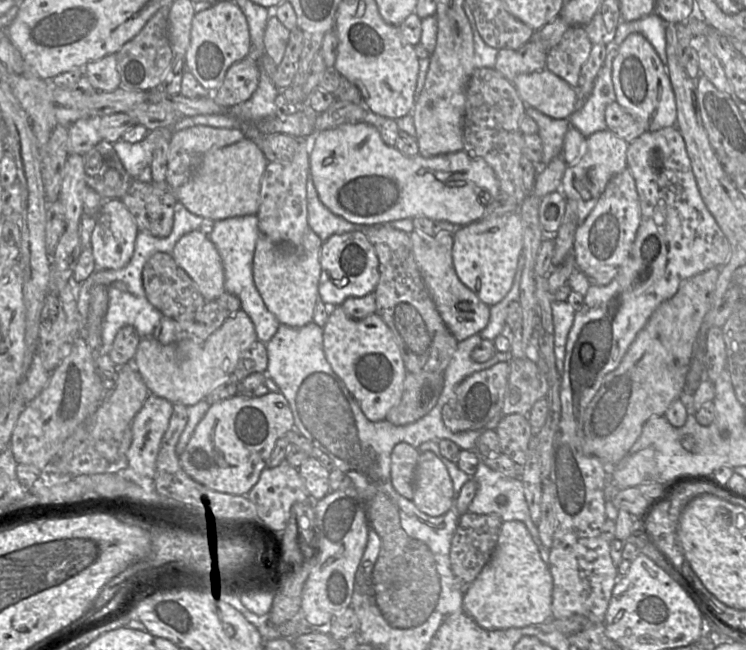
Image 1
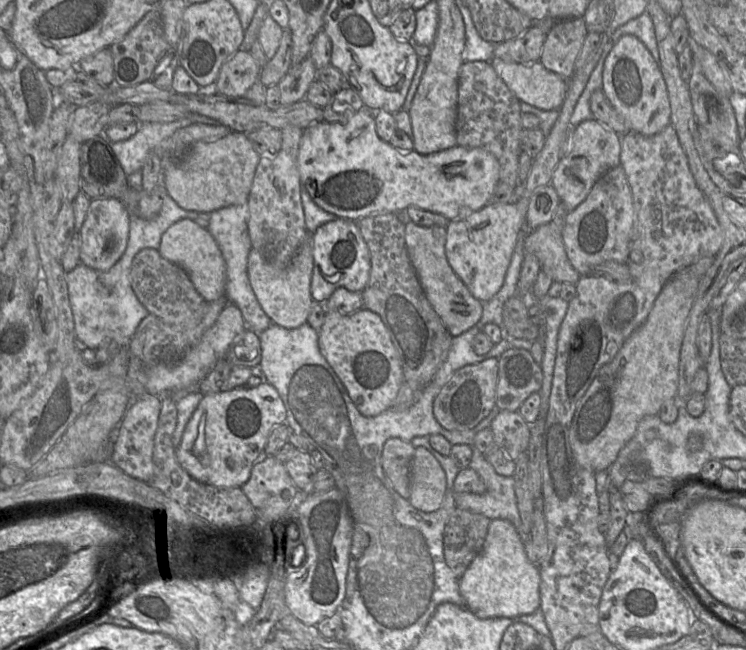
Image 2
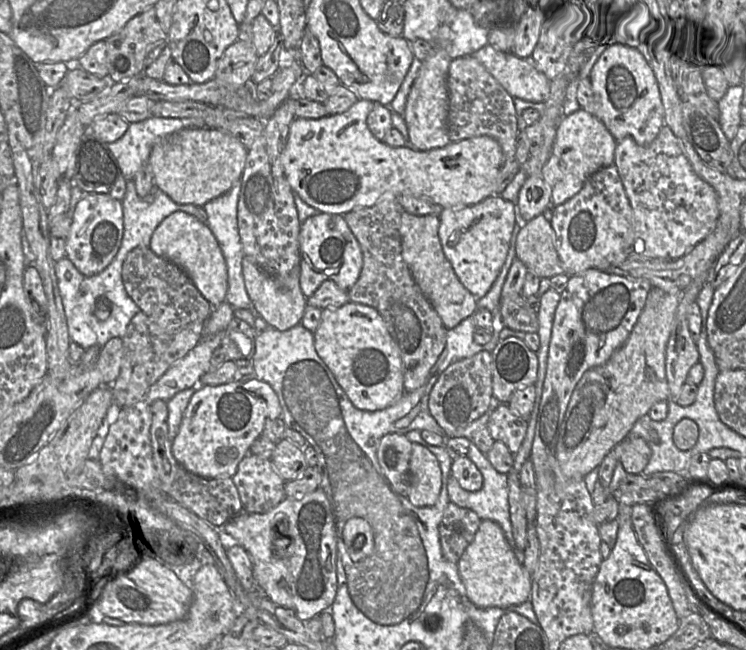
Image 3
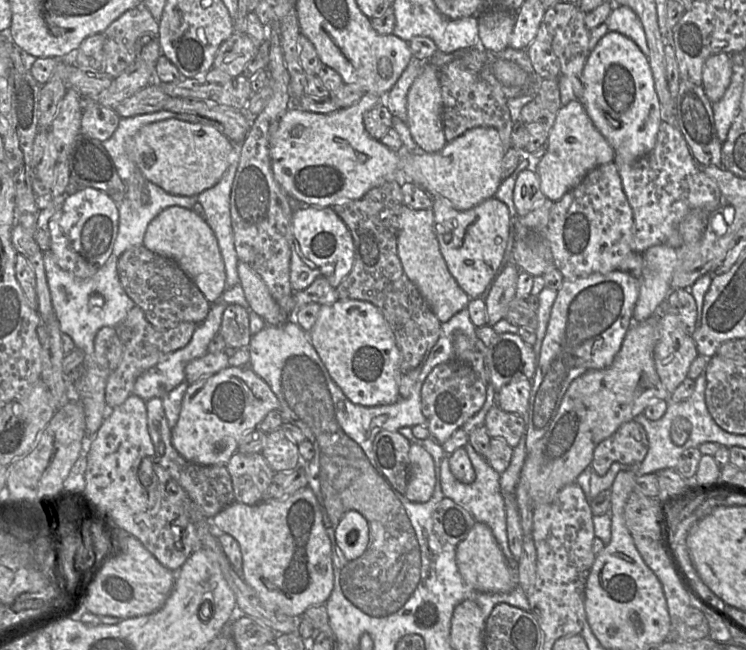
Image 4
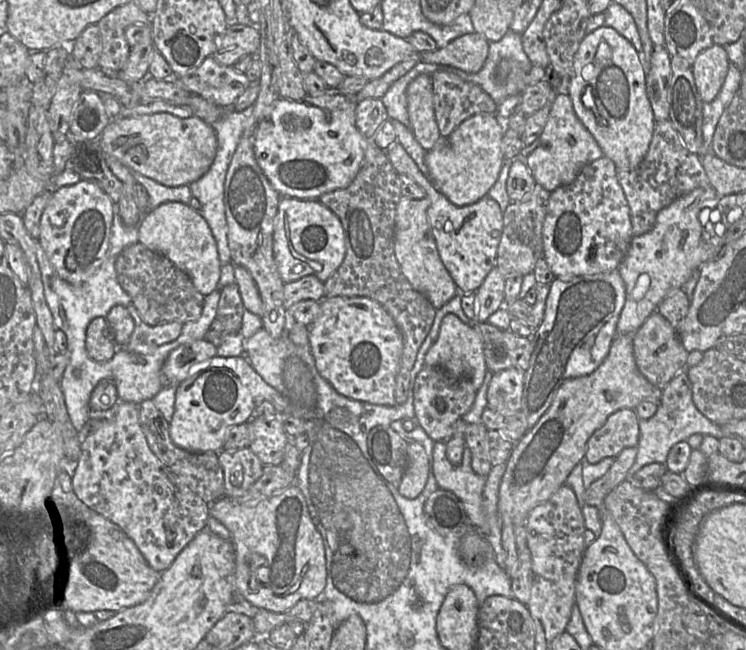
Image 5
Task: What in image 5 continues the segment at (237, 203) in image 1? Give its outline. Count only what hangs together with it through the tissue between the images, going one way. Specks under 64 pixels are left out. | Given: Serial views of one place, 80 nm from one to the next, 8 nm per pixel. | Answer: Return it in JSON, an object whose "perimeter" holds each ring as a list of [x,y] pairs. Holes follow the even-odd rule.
{"perimeter":[[[167,112],[113,118],[98,141],[105,155],[111,155],[131,170],[170,187],[189,185],[200,179],[212,165],[218,148],[216,133],[209,123],[195,115],[180,118]]]}

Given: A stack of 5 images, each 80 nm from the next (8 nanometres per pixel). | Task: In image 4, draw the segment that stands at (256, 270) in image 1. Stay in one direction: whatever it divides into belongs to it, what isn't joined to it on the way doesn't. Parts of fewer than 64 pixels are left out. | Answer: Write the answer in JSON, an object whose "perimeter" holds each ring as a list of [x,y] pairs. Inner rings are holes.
{"perimeter":[[[239,261],[237,272],[251,311],[272,326],[281,326],[289,320],[289,314],[281,309],[262,278],[248,264]]]}

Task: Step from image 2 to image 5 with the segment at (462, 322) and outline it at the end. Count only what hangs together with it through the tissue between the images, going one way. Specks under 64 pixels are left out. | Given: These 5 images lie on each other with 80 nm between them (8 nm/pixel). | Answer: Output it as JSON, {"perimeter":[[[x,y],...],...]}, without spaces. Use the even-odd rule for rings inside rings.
{"perimeter":[[[428,195],[422,199],[401,196],[396,209],[394,252],[400,269],[413,288],[421,292],[435,309],[444,306],[459,293],[450,273],[440,259],[427,217],[430,206]]]}

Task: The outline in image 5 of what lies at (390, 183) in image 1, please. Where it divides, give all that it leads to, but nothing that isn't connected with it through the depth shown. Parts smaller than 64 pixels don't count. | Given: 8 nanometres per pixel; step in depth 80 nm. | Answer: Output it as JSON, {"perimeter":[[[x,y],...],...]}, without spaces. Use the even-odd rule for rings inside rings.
{"perimeter":[[[412,55],[397,63],[381,77],[369,80],[364,88],[352,97],[350,102],[335,109],[323,109],[304,101],[294,101],[281,97],[271,113],[259,123],[254,143],[256,160],[274,189],[282,196],[318,200],[325,193],[348,187],[360,170],[369,143],[369,140],[361,134],[356,126],[357,104],[366,98],[381,99],[392,83],[419,62],[421,62],[419,57]],[[480,113],[464,120],[453,132],[442,137],[425,154],[431,181],[454,205],[470,205],[487,196],[504,163],[503,120],[495,114]]]}

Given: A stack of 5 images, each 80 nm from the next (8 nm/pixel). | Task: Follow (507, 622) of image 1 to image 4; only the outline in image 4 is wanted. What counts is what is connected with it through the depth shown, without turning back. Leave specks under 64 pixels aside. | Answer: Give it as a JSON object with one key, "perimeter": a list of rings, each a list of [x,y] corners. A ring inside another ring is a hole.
{"perimeter":[[[475,522],[468,535],[457,545],[456,563],[466,584],[479,592],[507,593],[518,587],[517,570],[510,567],[491,528],[483,522]]]}

